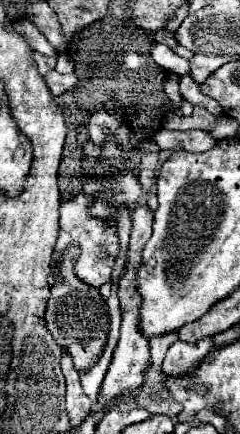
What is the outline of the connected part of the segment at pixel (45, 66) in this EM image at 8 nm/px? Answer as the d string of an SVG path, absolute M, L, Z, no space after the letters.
M35 53L33 57L35 57L37 69L39 69L41 75L47 75L49 71L55 69L55 61L57 61L57 57L45 57L45 55L41 55L41 53Z

